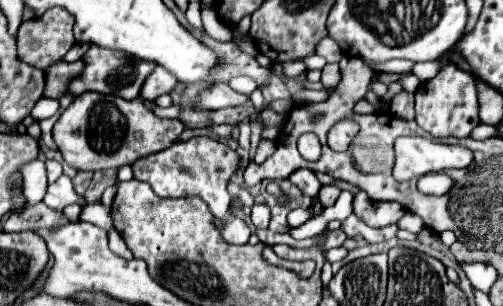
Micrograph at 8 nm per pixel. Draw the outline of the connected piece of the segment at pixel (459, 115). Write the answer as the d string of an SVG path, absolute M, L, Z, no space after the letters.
M457 64L441 68L441 72L423 82L415 92L415 122L433 134L435 138L457 138L463 140L481 124L479 120L479 102L477 102L477 80L473 74L467 74Z

